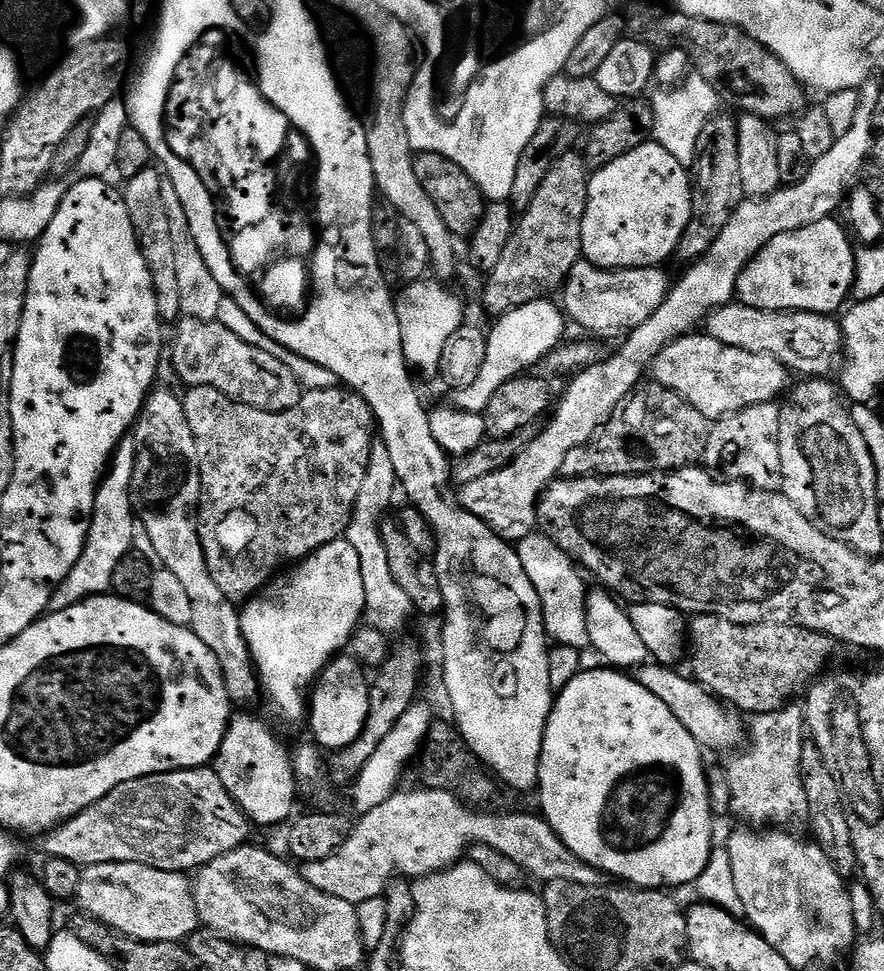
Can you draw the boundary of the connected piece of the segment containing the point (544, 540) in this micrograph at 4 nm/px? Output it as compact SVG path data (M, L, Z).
M532 533L517 543L519 560L522 562L526 576L533 582L542 602L543 624L549 639L560 645L549 651L550 686L553 690L565 688L576 675L582 671L580 652L576 648L587 649L590 646L589 630L585 626L585 602L587 589L575 561L565 554L546 534Z

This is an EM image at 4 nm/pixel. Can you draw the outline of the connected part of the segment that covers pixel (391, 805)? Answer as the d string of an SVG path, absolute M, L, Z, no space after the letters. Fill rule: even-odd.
M419 786L413 792L393 791L381 799L374 810L363 813L360 821L351 825L346 842L330 858L322 858L322 862L310 862L303 865L302 875L314 890L322 890L322 894L330 894L334 898L342 898L342 902L357 905L370 902L370 898L383 896L393 880L400 878L419 878L435 872L442 872L453 864L463 861L469 848L474 844L494 846L494 850L506 854L513 862L518 862L522 870L532 879L539 882L561 880L574 882L578 886L601 887L606 877L594 866L582 862L562 838L551 828L543 815L531 816L528 812L496 812L497 810L477 810L464 803L454 794L443 792L437 788Z

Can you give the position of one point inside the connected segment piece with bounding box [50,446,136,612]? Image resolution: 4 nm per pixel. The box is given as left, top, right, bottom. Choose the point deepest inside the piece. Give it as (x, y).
(110, 536)

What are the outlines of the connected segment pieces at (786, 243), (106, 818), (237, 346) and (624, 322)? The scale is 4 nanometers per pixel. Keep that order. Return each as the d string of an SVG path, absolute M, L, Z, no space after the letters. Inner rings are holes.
M819 220L810 226L775 236L740 272L735 299L741 304L767 312L816 312L819 316L836 314L832 313L836 311L839 313L845 307L844 299L850 296L854 288L856 260L853 241L845 225L837 220Z
M215 767L177 768L114 786L110 794L47 833L44 856L68 859L79 866L138 862L154 866L154 870L188 874L222 854L245 847L248 828L248 815L230 798Z
M184 316L176 321L174 331L172 368L184 386L210 386L231 400L237 400L239 404L267 412L290 410L298 406L304 397L305 389L301 388L298 378L294 378L294 374L275 351L242 342L238 334L226 330L226 326L222 326L219 320L199 320Z
M578 262L562 285L562 308L567 319L588 332L621 332L627 334L642 326L662 306L668 297L670 279L663 267L655 268L599 268Z

